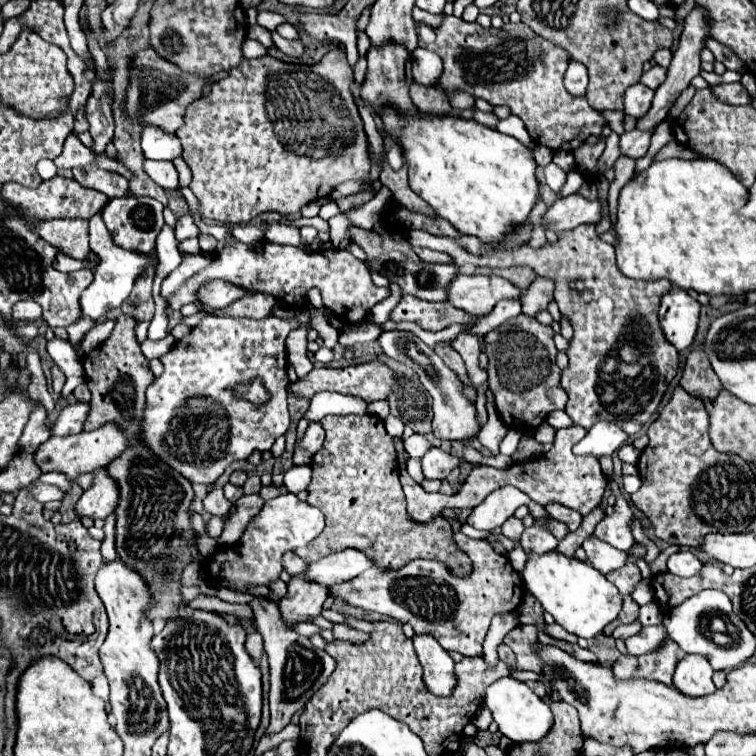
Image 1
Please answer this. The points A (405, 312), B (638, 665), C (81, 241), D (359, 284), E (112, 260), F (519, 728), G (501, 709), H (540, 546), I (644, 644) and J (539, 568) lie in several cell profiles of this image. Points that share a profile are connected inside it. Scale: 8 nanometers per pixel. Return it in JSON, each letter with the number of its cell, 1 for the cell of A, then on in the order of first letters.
{"A":1,"B":2,"C":3,"D":4,"E":5,"F":6,"G":6,"H":7,"I":8,"J":9}

